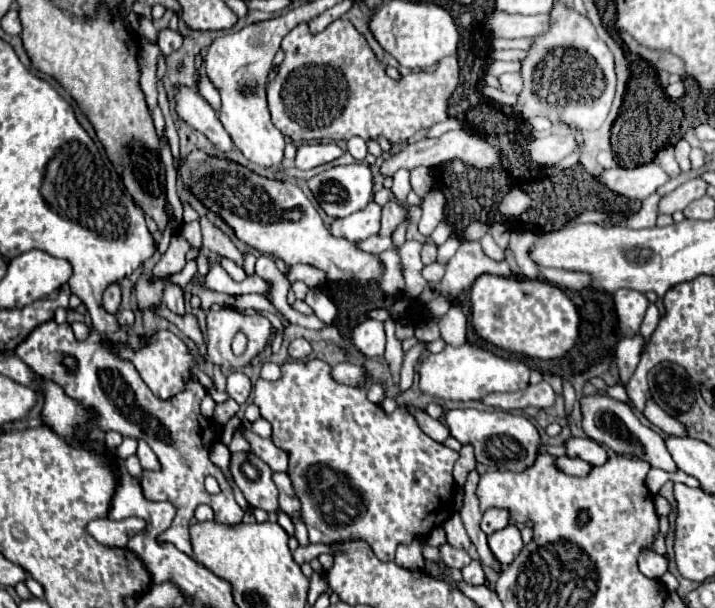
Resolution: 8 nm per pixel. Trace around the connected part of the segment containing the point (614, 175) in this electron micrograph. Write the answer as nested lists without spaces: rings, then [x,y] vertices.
[[[655,162],[637,166],[637,168],[613,168],[605,170],[601,178],[597,178],[601,184],[605,184],[609,190],[623,194],[627,198],[645,200],[651,196],[659,186],[669,182],[669,176],[663,168],[659,168]]]

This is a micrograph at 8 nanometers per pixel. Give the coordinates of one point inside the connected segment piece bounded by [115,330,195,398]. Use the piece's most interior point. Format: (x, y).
(164, 364)

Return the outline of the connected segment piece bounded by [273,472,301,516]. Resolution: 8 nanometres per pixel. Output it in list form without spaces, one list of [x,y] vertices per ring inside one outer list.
[[[275,472],[273,474],[273,482],[277,486],[277,492],[279,492],[279,508],[289,514],[289,516],[299,516],[299,500],[293,492],[293,486],[291,486],[291,480],[285,472]]]

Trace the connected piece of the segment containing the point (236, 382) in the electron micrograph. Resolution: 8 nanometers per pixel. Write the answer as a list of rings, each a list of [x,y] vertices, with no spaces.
[[[233,372],[227,376],[227,394],[237,404],[245,404],[251,392],[251,382],[243,372]]]

